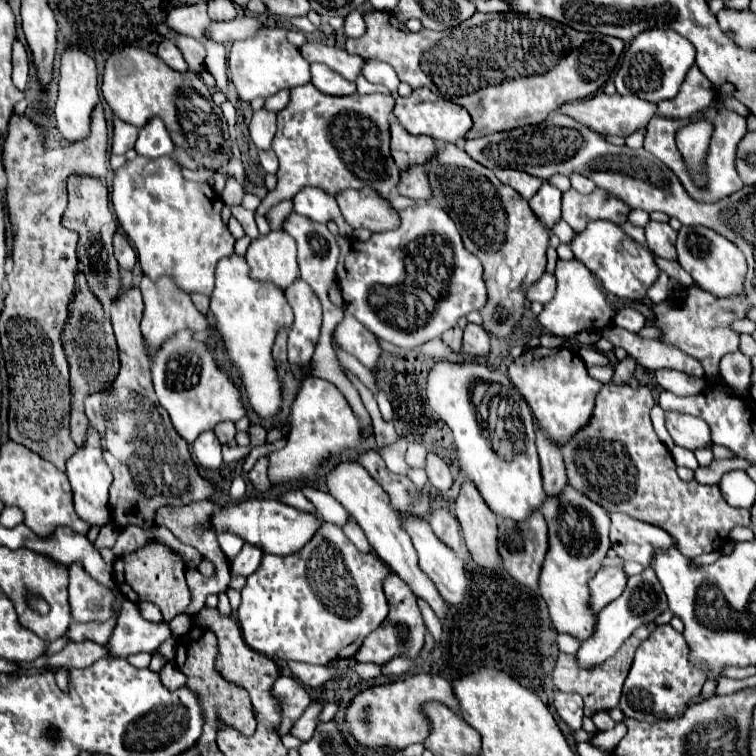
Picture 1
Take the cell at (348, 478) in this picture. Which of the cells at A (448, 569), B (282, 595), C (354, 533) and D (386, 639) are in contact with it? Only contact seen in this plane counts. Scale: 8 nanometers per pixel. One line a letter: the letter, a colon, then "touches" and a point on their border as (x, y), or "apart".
A: touches (420, 566)
B: touches (381, 560)
C: touches (361, 530)
D: touches (404, 583)

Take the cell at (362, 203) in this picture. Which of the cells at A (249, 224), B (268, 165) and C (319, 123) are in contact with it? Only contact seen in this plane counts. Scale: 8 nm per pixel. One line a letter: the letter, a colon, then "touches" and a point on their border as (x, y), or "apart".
A: apart
B: apart
C: touches (362, 188)

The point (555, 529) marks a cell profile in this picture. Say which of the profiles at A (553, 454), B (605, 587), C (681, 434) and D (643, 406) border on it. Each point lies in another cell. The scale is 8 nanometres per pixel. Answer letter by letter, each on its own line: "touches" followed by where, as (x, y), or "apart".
A: touches (559, 495)
B: touches (590, 590)
C: apart
D: touches (588, 498)

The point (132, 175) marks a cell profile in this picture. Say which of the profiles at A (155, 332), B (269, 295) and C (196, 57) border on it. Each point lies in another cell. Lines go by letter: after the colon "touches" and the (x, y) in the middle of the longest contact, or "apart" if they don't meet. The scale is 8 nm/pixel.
A: touches (169, 276)
B: touches (215, 271)
C: apart

